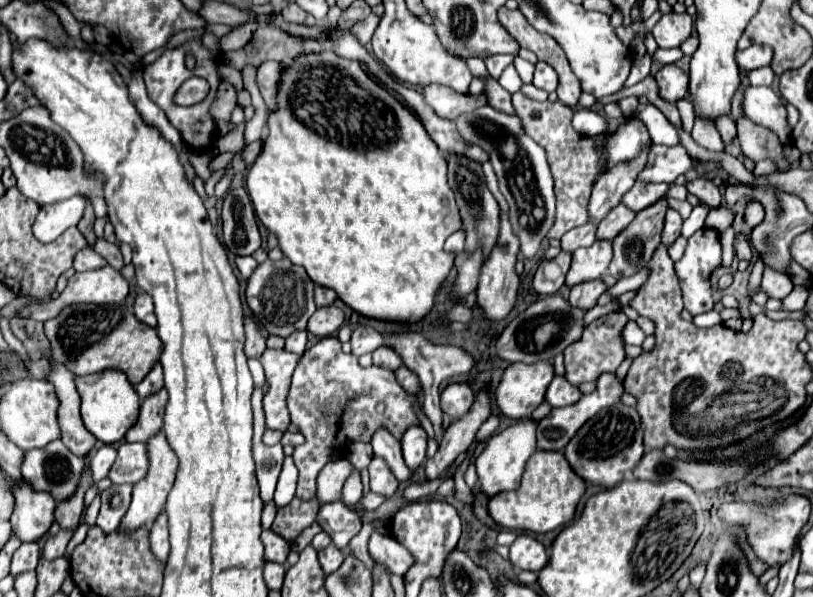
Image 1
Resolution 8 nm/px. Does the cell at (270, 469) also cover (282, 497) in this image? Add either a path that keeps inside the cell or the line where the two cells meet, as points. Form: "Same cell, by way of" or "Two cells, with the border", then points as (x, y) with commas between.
Two cells, with the border (278, 508), (274, 502), (274, 492), (278, 483), (279, 475), (281, 475), (281, 471), (283, 469), (284, 458), (286, 457)

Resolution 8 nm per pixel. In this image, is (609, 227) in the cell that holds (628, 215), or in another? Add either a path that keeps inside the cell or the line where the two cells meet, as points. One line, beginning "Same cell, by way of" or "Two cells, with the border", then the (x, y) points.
Same cell, by way of (618, 223)

